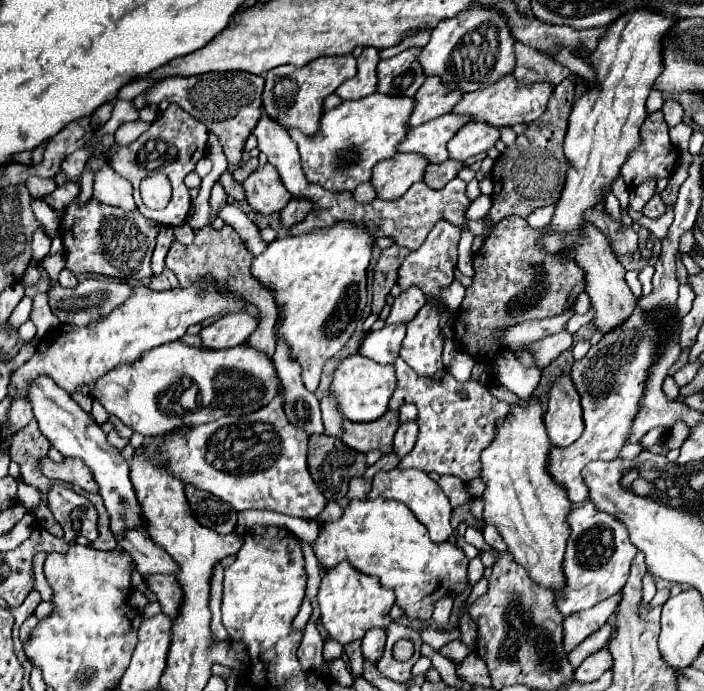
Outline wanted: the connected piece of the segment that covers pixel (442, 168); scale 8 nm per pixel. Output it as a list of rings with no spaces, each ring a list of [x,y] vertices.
[[[447,160],[443,164],[429,164],[429,168],[423,174],[423,182],[427,186],[431,186],[433,190],[439,190],[449,180],[453,180],[461,168],[463,168],[463,164],[457,160]]]

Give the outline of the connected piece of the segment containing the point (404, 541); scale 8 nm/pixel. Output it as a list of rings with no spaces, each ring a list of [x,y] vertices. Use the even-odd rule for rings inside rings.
[[[375,498],[375,500],[351,500],[347,508],[343,510],[343,516],[335,522],[327,522],[321,526],[317,540],[311,544],[313,552],[321,564],[323,570],[331,570],[337,564],[341,564],[345,558],[349,564],[355,564],[355,568],[367,576],[377,576],[385,588],[393,588],[397,596],[397,604],[405,610],[409,618],[419,618],[421,622],[427,622],[433,614],[433,604],[445,596],[457,596],[467,586],[467,564],[463,550],[459,546],[453,546],[451,542],[435,544],[427,536],[427,528],[415,520],[413,512],[395,500]]]

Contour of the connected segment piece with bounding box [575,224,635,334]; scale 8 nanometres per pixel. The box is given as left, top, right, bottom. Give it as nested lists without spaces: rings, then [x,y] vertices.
[[[587,224],[587,240],[583,240],[579,248],[575,248],[575,258],[579,260],[577,264],[585,270],[587,294],[595,308],[595,316],[591,318],[591,328],[601,334],[607,334],[611,332],[611,328],[623,324],[623,320],[627,320],[627,316],[631,316],[631,312],[635,310],[635,298],[625,282],[625,268],[615,258],[609,240],[593,224]]]

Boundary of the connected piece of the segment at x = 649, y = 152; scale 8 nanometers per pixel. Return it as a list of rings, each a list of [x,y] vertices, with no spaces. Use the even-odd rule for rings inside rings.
[[[659,110],[659,112],[653,112],[643,122],[643,128],[641,128],[641,144],[639,144],[639,148],[635,148],[635,152],[631,152],[627,164],[623,164],[621,178],[625,180],[627,188],[633,190],[633,188],[637,188],[647,178],[669,178],[673,174],[677,160],[679,160],[679,152],[677,152],[677,148],[669,140],[669,126],[665,124],[663,112]]]

